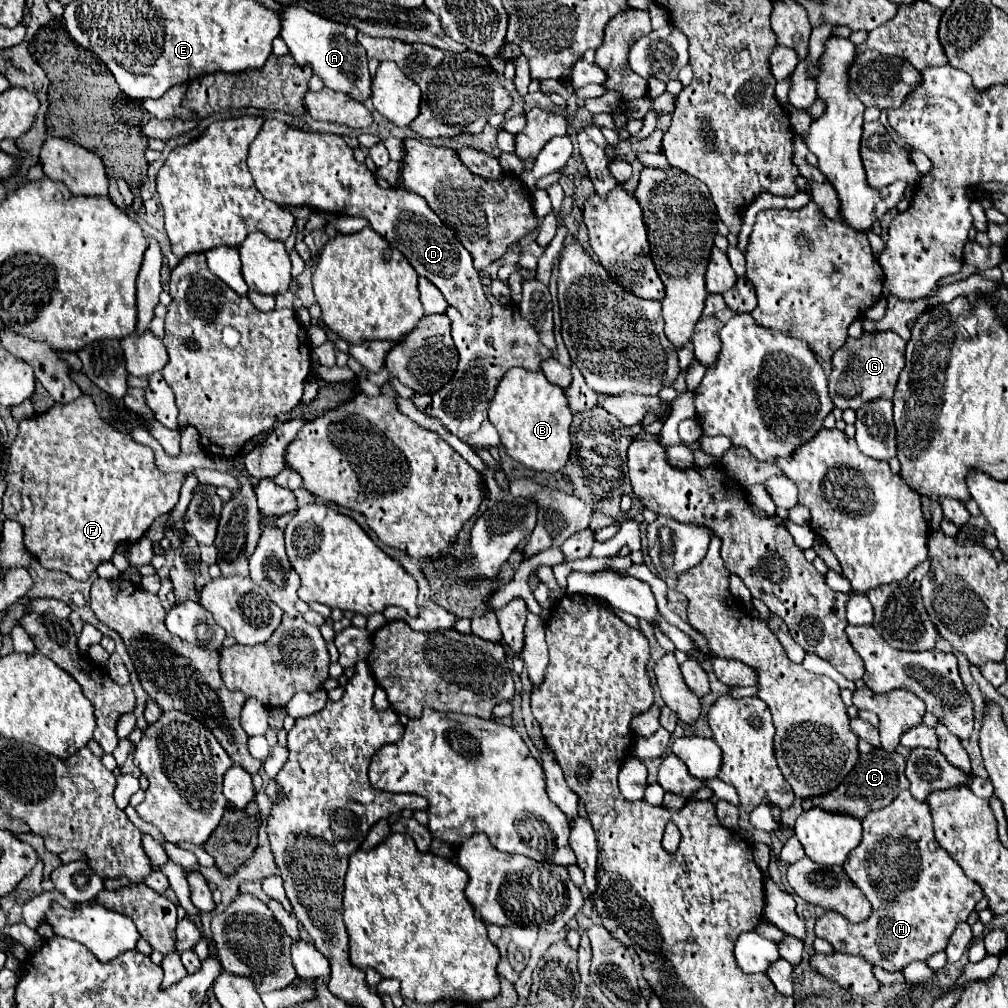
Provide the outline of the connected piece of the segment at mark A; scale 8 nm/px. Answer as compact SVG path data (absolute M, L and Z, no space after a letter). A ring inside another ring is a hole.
M282 4L280 16L280 38L286 42L290 54L298 64L310 62L314 74L324 80L326 88L336 92L346 92L356 100L366 100L370 96L370 74L368 74L368 56L360 42L356 40L358 30L350 24L340 24L328 20L320 14L308 12L306 8L296 8L290 4Z

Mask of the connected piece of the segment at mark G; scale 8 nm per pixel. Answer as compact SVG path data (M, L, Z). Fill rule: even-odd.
M864 332L860 338L846 338L844 346L832 356L832 372L828 378L830 398L840 410L856 410L876 396L888 396L892 400L896 380L904 368L906 342L894 332Z

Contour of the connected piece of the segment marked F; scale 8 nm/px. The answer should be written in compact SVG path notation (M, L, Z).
M82 394L72 404L56 404L48 412L20 420L18 436L10 448L2 504L6 518L24 526L26 548L46 570L60 570L74 580L88 580L102 562L112 558L116 546L138 542L158 516L176 506L184 478L186 474L158 472L154 452L134 442L130 434L108 426L98 416L92 398Z

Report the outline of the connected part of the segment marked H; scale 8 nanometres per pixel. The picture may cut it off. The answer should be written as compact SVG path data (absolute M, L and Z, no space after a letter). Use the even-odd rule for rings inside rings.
M910 790L900 792L886 808L868 812L862 828L862 842L850 852L844 872L872 902L874 912L868 920L852 924L841 914L828 911L816 922L816 936L828 940L838 952L864 956L888 972L900 972L910 962L944 950L956 924L966 922L984 892L936 844L928 804L916 800Z

